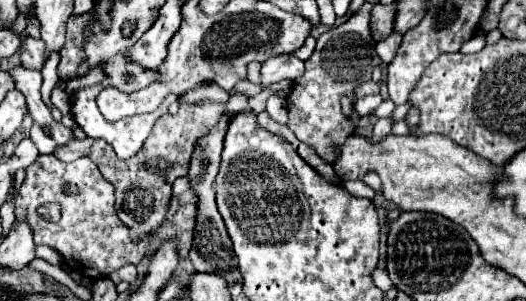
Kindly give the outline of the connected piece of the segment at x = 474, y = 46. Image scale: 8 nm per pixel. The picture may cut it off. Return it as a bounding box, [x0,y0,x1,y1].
[460,35,486,54]

